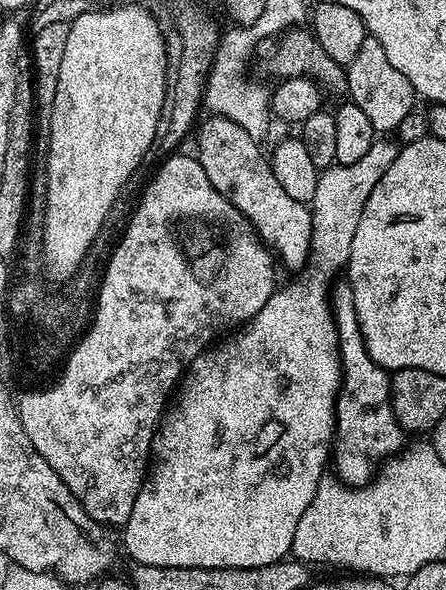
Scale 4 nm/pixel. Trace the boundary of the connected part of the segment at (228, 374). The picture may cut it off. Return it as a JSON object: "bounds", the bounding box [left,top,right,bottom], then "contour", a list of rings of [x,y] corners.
{"bounds":[122,137,399,569],"contour":[[[387,137],[376,138],[374,145],[369,149],[369,153],[365,153],[365,157],[361,157],[361,161],[353,161],[353,165],[332,165],[320,174],[317,181],[317,193],[313,193],[309,204],[311,209],[311,254],[309,262],[298,272],[299,275],[292,283],[287,283],[276,289],[269,297],[269,301],[265,301],[265,305],[261,305],[261,309],[248,322],[242,324],[230,336],[232,337],[228,343],[220,342],[218,346],[212,345],[207,348],[203,354],[198,355],[196,359],[187,368],[181,382],[177,387],[177,399],[179,395],[179,403],[172,402],[168,406],[164,416],[159,421],[158,428],[155,432],[155,439],[151,443],[151,453],[153,462],[150,464],[149,470],[143,481],[143,488],[137,493],[137,501],[133,501],[133,513],[129,513],[127,522],[122,524],[123,531],[123,547],[132,555],[135,563],[144,563],[145,565],[161,565],[162,567],[204,567],[205,569],[213,569],[214,567],[264,567],[270,563],[277,563],[286,560],[291,555],[291,546],[293,545],[293,529],[297,529],[297,521],[301,521],[301,513],[305,513],[305,509],[309,509],[309,501],[313,501],[313,497],[319,488],[319,482],[325,478],[326,469],[329,467],[329,460],[333,455],[333,440],[335,438],[335,403],[339,397],[339,389],[343,381],[343,356],[339,354],[339,329],[335,325],[335,313],[331,309],[331,297],[333,294],[333,284],[336,282],[335,274],[342,272],[346,268],[349,261],[349,253],[353,245],[353,237],[357,237],[357,225],[361,225],[361,213],[365,209],[365,201],[369,201],[369,193],[373,193],[373,189],[377,189],[377,185],[381,181],[381,177],[385,177],[385,169],[389,169],[389,165],[393,165],[393,161],[399,156],[399,147],[391,144]]]}

